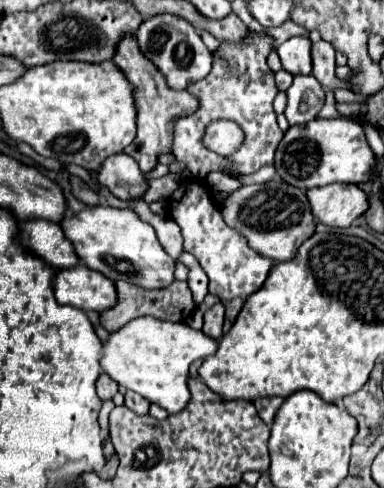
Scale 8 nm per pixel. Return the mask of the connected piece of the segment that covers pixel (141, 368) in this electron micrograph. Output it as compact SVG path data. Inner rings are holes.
M140 317L126 323L120 331L110 333L102 343L100 367L118 385L132 389L152 403L158 403L168 413L178 413L188 405L190 391L186 385L188 367L194 359L208 357L218 349L218 343L202 331L190 329L186 323L168 323L152 317Z

